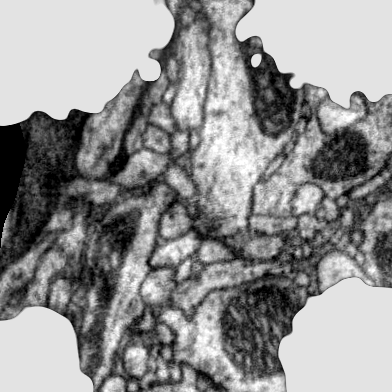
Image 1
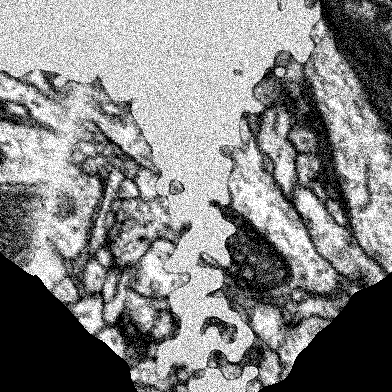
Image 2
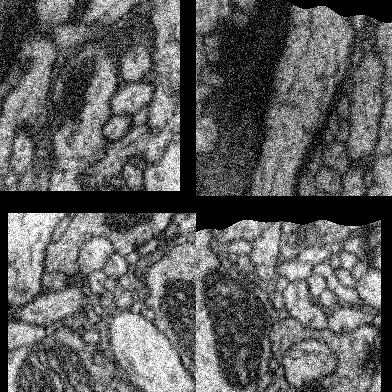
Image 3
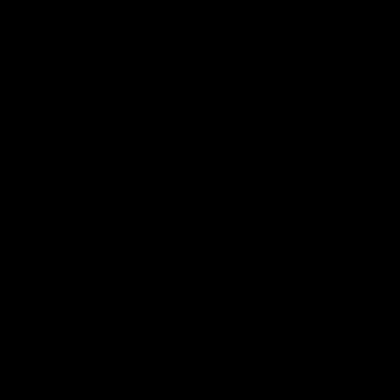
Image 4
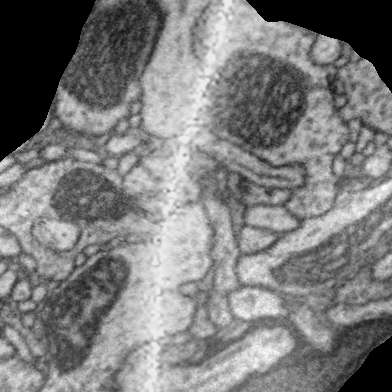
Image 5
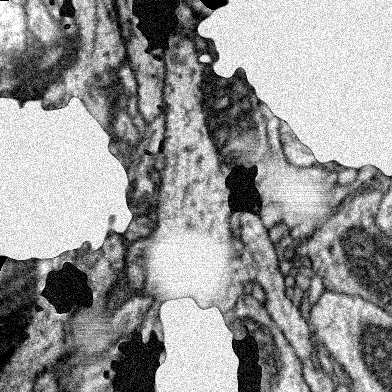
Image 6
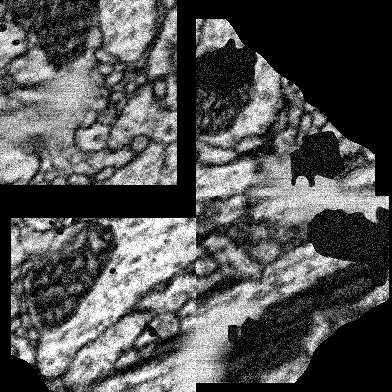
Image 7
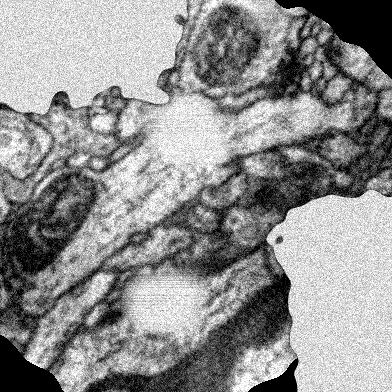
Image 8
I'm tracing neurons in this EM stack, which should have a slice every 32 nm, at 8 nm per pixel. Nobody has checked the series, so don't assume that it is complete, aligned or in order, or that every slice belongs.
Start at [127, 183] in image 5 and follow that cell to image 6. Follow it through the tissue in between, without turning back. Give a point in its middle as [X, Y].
[271, 214]

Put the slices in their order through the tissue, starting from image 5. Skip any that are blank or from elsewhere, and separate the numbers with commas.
5, 1, 3, 7, 2, 8, 6

